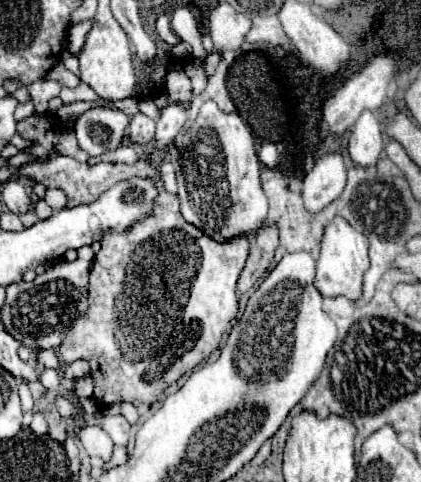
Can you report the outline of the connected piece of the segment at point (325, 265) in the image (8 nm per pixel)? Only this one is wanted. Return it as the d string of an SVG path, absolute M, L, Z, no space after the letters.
M336 216L322 238L320 246L320 258L316 262L316 290L324 298L336 298L336 296L346 296L346 298L360 298L362 296L362 276L370 268L368 260L368 238L354 230L344 218Z

